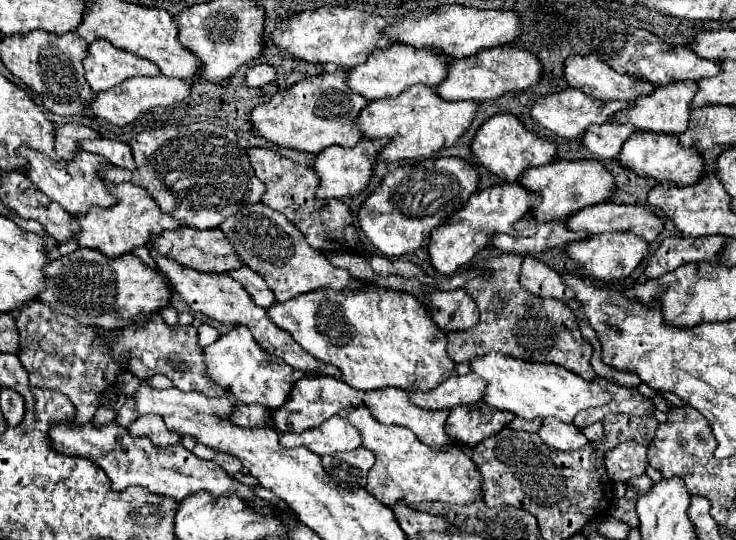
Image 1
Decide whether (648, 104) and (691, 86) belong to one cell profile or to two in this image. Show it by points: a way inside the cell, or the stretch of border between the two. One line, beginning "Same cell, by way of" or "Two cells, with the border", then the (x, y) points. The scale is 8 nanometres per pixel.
Same cell, by way of (681, 92)

